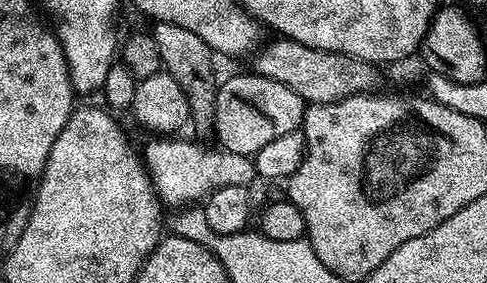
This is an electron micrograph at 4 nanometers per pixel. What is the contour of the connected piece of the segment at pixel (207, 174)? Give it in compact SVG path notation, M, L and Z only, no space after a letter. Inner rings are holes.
M170 135L159 136L156 140L159 141L150 141L146 145L144 166L163 206L202 203L220 187L250 185L255 180L254 163L249 157L229 153L221 147L205 149L194 141L174 141L178 139Z

